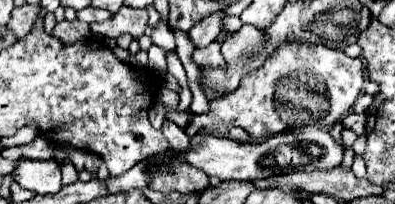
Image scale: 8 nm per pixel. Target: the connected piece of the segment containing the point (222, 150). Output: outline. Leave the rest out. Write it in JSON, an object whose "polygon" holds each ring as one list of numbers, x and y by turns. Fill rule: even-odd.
{"polygon":[[310,127,300,133,278,133,260,143,238,143,228,137,214,137,208,133,198,133,192,137,192,149,180,153,190,165,196,165,206,175,214,175,220,181,244,181,244,179,268,179,282,173,296,171,330,171,342,165,342,155,346,145,336,143,328,131]]}

